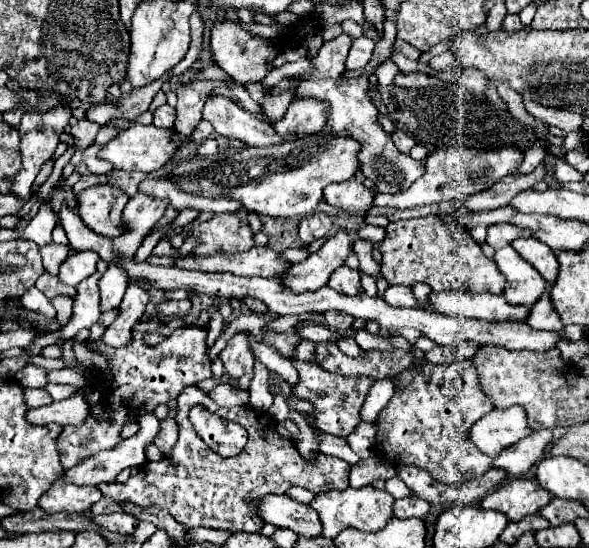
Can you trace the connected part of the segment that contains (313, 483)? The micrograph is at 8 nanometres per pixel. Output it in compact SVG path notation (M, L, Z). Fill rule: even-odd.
M188 386L178 396L178 414L176 422L180 428L178 442L170 456L160 462L146 462L140 466L136 476L130 476L126 484L98 484L98 490L116 502L132 502L138 506L160 506L166 508L180 524L188 528L204 526L228 532L262 532L264 520L258 516L258 504L268 494L286 494L292 486L302 486L314 494L330 492L330 490L346 490L348 488L348 472L350 466L334 456L318 454L312 462L306 462L294 440L282 438L270 426L264 426L262 436L262 420L250 406L234 406L230 410L220 410L208 394L200 392L196 386ZM194 406L204 406L210 412L234 420L248 430L246 448L234 458L218 458L214 452L206 450L204 442L194 434L190 426L188 412Z

